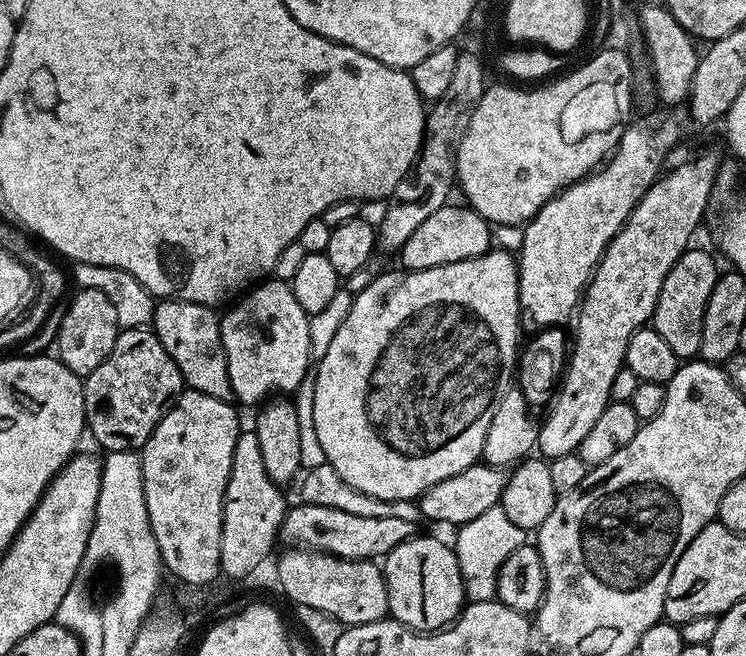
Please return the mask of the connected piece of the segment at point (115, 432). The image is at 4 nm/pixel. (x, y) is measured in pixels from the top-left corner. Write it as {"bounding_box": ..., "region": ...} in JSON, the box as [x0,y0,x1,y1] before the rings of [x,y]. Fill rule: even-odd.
{"bounding_box":[84,328,186,452],"region":[[[126,328],[114,342],[114,350],[84,381],[84,422],[87,431],[109,452],[143,449],[148,435],[176,404],[186,385],[174,358],[148,328]]]}

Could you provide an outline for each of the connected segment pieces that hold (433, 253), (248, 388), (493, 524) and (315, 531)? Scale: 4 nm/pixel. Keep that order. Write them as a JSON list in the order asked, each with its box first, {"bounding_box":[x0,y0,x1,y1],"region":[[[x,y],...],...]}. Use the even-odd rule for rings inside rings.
[{"bounding_box":[398,204,494,272],"region":[[[443,204],[430,214],[430,218],[426,218],[426,222],[422,222],[422,226],[418,226],[418,230],[414,230],[414,234],[410,234],[406,246],[402,246],[398,253],[398,259],[407,271],[417,272],[450,266],[450,262],[466,262],[466,258],[478,258],[493,247],[494,232],[488,221],[483,220],[474,209],[460,204]]]},{"bounding_box":[220,278,313,406],"region":[[[275,278],[265,279],[247,294],[241,295],[228,310],[228,313],[220,316],[220,333],[222,346],[226,350],[226,370],[230,378],[232,396],[244,404],[260,406],[273,394],[295,393],[300,383],[309,375],[308,360],[313,359],[313,354],[308,325],[310,316],[302,310],[302,306],[298,306],[298,298],[294,298],[291,283]]]},{"bounding_box":[454,505,526,601],"region":[[[499,505],[489,508],[473,522],[461,525],[454,539],[454,551],[462,570],[465,597],[470,601],[486,601],[496,595],[497,572],[506,560],[526,542],[525,529],[514,525]]]},{"bounding_box":[280,502,417,561],"region":[[[303,502],[297,508],[289,507],[284,514],[280,536],[285,545],[310,548],[313,552],[325,552],[343,560],[379,561],[388,555],[394,546],[411,540],[417,535],[417,525],[402,518],[365,518],[359,514],[346,514],[346,510],[334,510],[330,506],[314,506]]]}]

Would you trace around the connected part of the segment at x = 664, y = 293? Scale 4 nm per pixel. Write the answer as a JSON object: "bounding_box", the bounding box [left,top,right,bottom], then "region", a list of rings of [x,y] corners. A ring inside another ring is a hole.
{"bounding_box":[650,246,718,362],"region":[[[697,246],[689,247],[670,266],[670,274],[666,274],[666,282],[662,282],[662,290],[658,290],[658,302],[652,311],[650,326],[674,350],[674,354],[682,362],[699,357],[702,346],[702,318],[706,314],[706,302],[710,302],[710,290],[714,290],[714,282],[718,275],[716,260],[708,252]]]}

